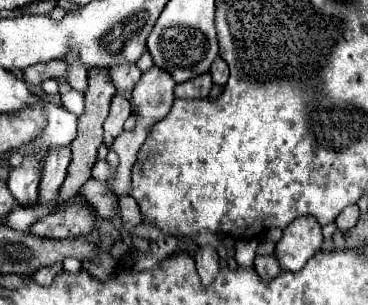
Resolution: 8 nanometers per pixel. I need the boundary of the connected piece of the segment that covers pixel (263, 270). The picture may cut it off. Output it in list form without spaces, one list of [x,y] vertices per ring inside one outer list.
[[[274,254],[257,257],[254,260],[254,268],[262,279],[274,279],[282,271]]]

